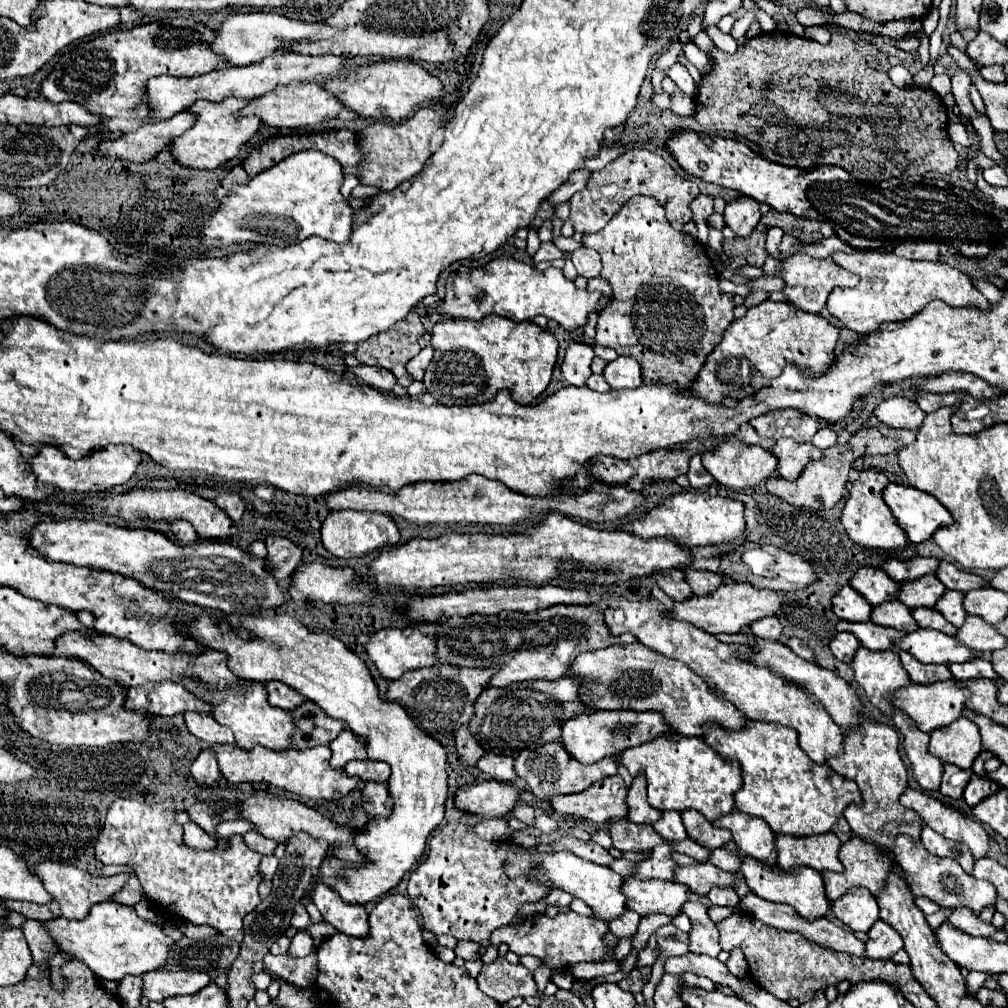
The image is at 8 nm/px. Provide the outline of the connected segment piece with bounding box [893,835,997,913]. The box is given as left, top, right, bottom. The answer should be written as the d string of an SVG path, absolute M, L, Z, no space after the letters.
M897 835L893 845L893 855L905 873L905 881L917 897L929 897L941 907L971 907L981 913L983 907L993 905L997 899L997 891L991 883L977 881L973 875L965 873L961 865L953 859L941 859L931 855L921 841L913 841L907 835Z

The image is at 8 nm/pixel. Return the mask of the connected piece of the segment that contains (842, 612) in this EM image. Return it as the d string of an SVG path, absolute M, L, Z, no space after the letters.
M843 587L835 597L833 597L833 611L839 619L843 621L871 621L873 607L867 603L867 599L861 597L853 587Z

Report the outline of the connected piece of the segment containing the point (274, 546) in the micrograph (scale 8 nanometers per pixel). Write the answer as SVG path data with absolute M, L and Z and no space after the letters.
M267 537L265 547L267 547L267 557L265 557L267 571L277 581L291 577L295 567L301 563L301 549L285 537Z

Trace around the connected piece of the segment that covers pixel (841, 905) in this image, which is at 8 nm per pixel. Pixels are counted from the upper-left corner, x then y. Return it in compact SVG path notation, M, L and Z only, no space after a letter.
M853 889L831 903L833 915L853 931L869 931L879 919L875 897L865 889Z

